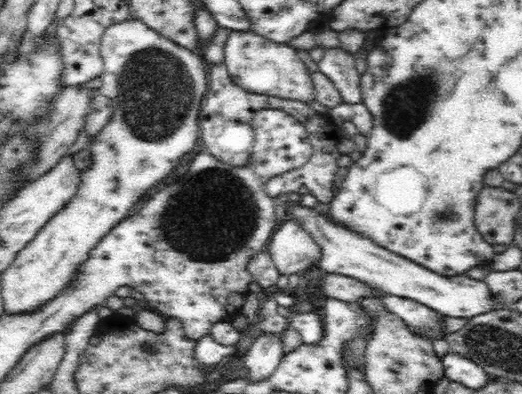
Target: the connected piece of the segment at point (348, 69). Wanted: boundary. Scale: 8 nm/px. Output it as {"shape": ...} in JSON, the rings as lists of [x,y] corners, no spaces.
{"shape":[[[341,48],[325,50],[325,56],[318,62],[321,71],[339,90],[341,102],[362,103],[360,75],[355,67],[355,56]]]}

